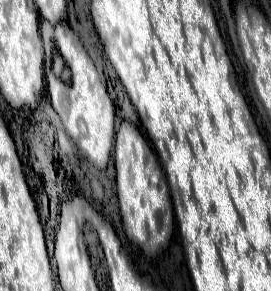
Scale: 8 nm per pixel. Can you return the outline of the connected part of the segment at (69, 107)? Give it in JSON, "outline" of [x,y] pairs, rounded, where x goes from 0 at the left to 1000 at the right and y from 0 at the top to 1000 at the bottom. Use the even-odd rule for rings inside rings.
{"outline":[[[155,65],[148,113],[155,113],[155,134],[162,134],[162,162],[170,162],[170,299],[177,299],[192,368],[221,395],[221,409],[244,436],[244,457],[266,471],[266,485],[288,498],[288,512],[325,540],[325,553],[354,581],[391,581],[391,567],[406,553],[406,533],[413,533],[421,478],[428,478],[428,450],[421,450],[428,368],[421,368],[421,354],[399,326],[391,278],[354,244],[347,210],[332,203],[332,189],[310,168],[295,127],[266,107],[251,72],[221,72],[192,100],[185,93],[192,86]],[[185,141],[199,141],[199,155],[221,175],[221,189],[236,196],[251,237],[266,244],[266,285],[258,292],[229,285],[192,251],[192,162],[185,162],[192,148]]]}

